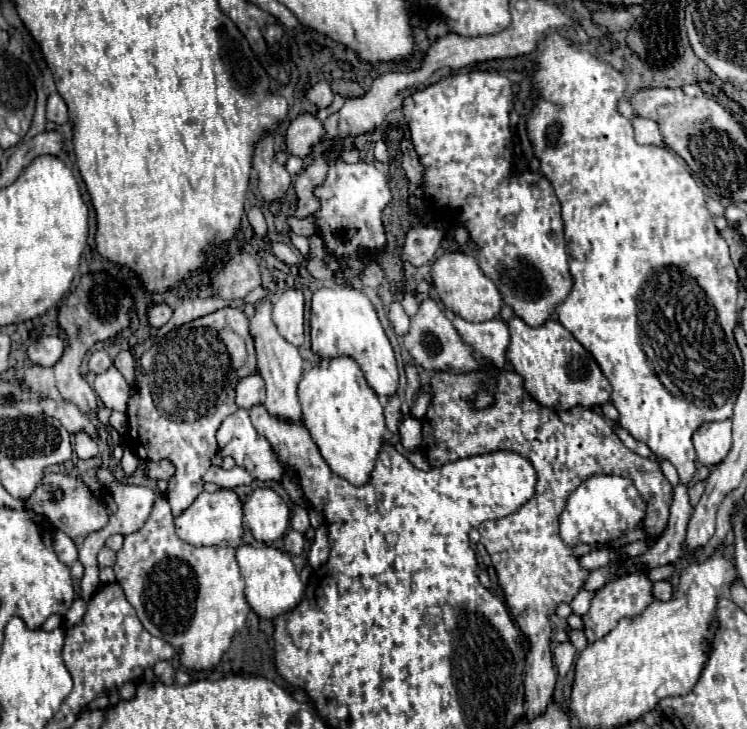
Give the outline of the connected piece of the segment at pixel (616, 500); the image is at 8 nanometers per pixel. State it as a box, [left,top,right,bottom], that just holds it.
[559,474,647,548]

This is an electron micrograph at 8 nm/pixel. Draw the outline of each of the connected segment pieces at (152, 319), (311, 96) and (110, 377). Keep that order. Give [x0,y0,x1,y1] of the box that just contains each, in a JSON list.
[[147,302,173,328],[307,80,333,108],[93,366,129,412]]

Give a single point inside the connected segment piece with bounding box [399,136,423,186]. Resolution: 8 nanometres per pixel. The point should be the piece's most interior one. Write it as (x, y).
(410, 163)

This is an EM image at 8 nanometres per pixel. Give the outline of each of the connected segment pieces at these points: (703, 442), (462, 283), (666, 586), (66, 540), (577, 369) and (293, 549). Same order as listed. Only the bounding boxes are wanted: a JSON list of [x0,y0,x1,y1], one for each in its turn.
[[693,420,731,466],[431,252,501,322],[653,580,673,602],[53,530,77,568],[507,318,611,412],[285,530,305,556]]

